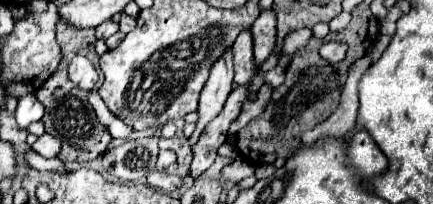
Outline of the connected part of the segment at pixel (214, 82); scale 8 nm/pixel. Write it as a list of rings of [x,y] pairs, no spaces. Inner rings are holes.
[[[226,50],[222,58],[212,66],[210,78],[200,94],[200,104],[198,104],[198,122],[194,134],[188,138],[188,144],[194,146],[204,132],[204,126],[212,122],[224,108],[224,102],[228,94],[234,88],[234,70],[232,70],[232,52]]]

